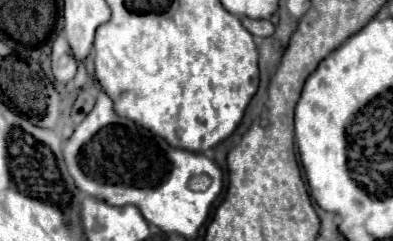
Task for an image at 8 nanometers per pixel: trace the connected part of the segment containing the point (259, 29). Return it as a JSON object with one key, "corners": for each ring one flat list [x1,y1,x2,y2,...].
{"corners":[[241,18,241,24,253,34,253,36,261,36,267,38,275,32,275,26,269,20,251,20,251,18]]}

